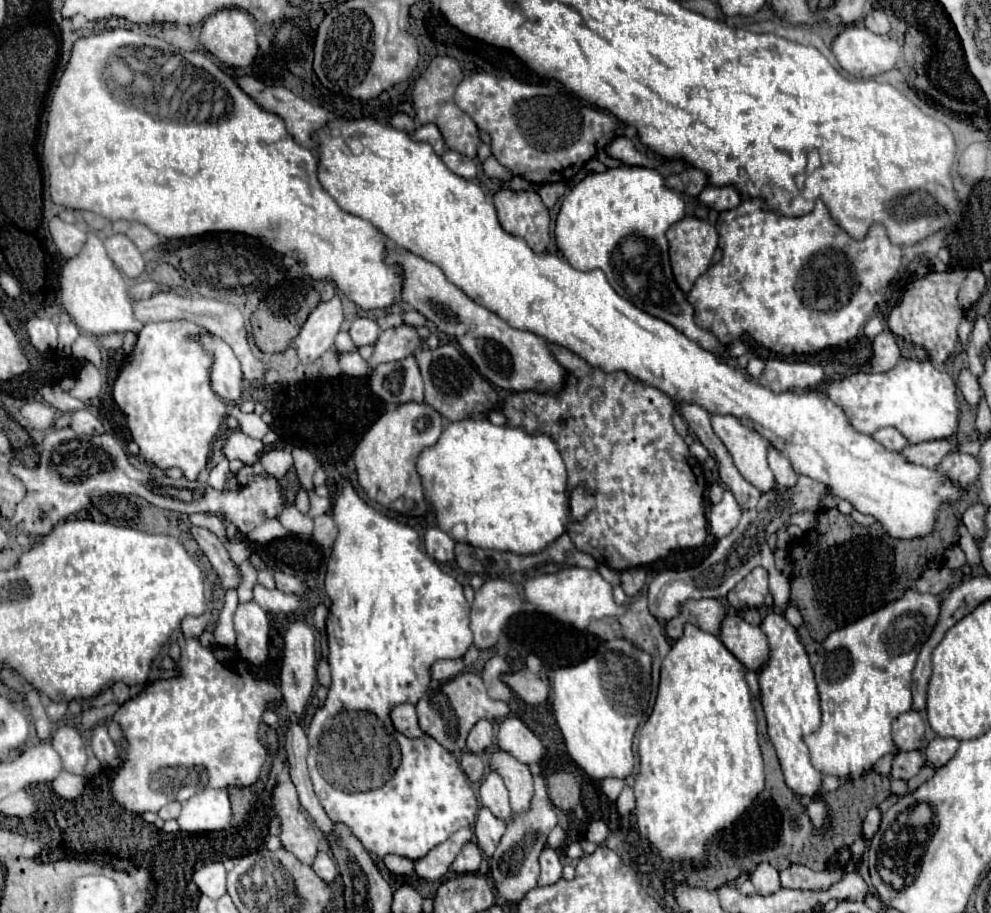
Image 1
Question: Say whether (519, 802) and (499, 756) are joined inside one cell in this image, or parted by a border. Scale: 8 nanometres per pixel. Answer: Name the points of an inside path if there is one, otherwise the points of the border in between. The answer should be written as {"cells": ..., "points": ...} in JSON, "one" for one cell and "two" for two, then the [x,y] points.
{"cells":"one","points":[[516,787]]}

